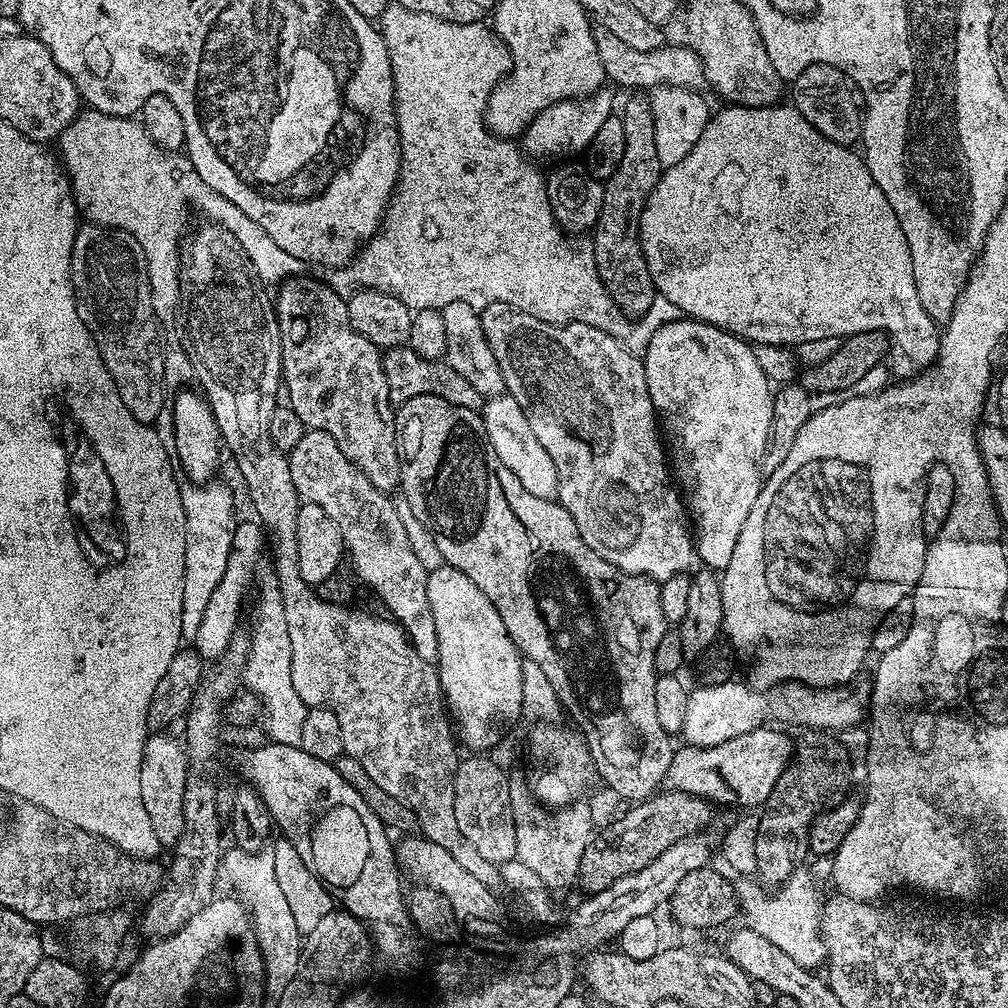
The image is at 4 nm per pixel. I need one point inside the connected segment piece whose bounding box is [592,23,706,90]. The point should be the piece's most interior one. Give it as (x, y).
(680, 67)

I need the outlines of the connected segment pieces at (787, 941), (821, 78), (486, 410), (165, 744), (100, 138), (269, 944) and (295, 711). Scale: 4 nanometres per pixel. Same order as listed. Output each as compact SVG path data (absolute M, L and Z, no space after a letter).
M797 870L787 884L779 889L778 894L768 894L757 906L756 917L750 920L751 927L770 938L774 946L780 947L785 954L790 954L790 958L794 958L794 962L798 962L804 968L812 968L817 966L816 964L823 965L826 960L824 939L820 933L822 900L821 897L816 897L816 892L812 889L813 877L809 876L804 870Z
M810 64L801 67L800 73L790 84L791 103L800 111L802 118L818 130L830 142L838 142L845 146L852 146L861 139L864 131L864 110L861 97L856 86L843 68L835 68L829 64Z
M510 395L494 396L483 405L482 415L486 434L490 438L490 444L494 446L494 454L502 458L506 470L510 470L514 478L518 478L518 482L522 482L522 486L530 490L530 494L534 494L534 498L556 500L558 470L550 454L542 450L542 442L534 438L534 430L530 430L530 422L522 406L518 406L518 402L514 402L514 398Z
M152 734L144 741L142 754L142 802L161 846L175 846L184 825L184 799L188 781L188 754L175 735Z
M85 107L60 135L59 155L72 183L76 211L87 223L117 228L138 238L150 278L155 309L169 307L176 299L176 266L182 262L180 235L184 232L184 204L197 208L211 223L225 228L246 250L257 277L265 285L279 285L301 271L302 261L286 254L258 226L222 194L210 190L194 170L187 155L166 152L152 141L136 118L111 116Z
M235 846L229 847L221 855L219 879L224 880L236 890L252 921L252 929L256 932L256 941L264 958L264 991L275 998L290 986L290 978L298 970L302 934L296 928L294 914L290 914L290 906L286 902L282 890L278 887L278 878L274 874L274 854L271 850L263 852L247 852Z
M271 575L264 576L260 580L260 601L256 604L256 622L254 624L253 632L250 632L250 645L247 656L247 664L244 667L244 678L243 683L246 685L247 691L251 695L258 697L262 705L262 724L265 724L268 727L268 736L267 739L274 744L295 744L299 745L300 739L302 738L302 722L306 718L308 713L308 708L302 702L302 698L298 698L298 690L294 690L294 678L290 674L291 665L289 663L289 645L288 637L285 635L285 619L286 619L286 610L282 606L282 594L280 593L279 586L276 585L275 579Z

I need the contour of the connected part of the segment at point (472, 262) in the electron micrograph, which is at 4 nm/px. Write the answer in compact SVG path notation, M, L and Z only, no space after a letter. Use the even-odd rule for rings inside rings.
M398 2L389 3L388 8L380 15L378 21L380 32L390 53L392 62L392 77L396 83L396 125L400 135L400 179L396 182L396 190L388 209L384 212L382 227L376 235L369 238L364 247L357 252L351 264L343 268L329 271L326 276L327 283L331 284L341 294L351 293L353 290L371 290L385 292L398 298L407 308L419 310L422 308L435 308L443 310L450 302L466 302L471 308L482 310L487 304L506 302L534 318L547 324L585 324L602 330L602 334L610 334L626 350L643 354L650 338L662 327L670 322L681 319L682 314L674 302L665 296L657 295L646 310L646 314L639 318L626 315L616 305L614 298L606 290L602 278L598 274L598 266L594 262L591 251L587 247L575 248L563 228L557 224L552 207L548 201L548 182L545 173L539 172L537 165L526 155L523 147L515 139L495 136L484 120L484 111L488 105L490 94L498 87L500 81L512 71L512 55L510 50L500 41L500 37L487 23L459 24L438 18L434 14L422 14L418 10L406 10Z

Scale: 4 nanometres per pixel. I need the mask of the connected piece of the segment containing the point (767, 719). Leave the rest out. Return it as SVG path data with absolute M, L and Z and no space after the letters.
M736 678L710 684L707 686L693 687L688 694L686 702L686 722L682 722L683 743L690 748L705 748L718 746L718 742L730 742L730 738L738 738L738 734L746 734L755 728L768 725L788 726L784 724L801 724L804 730L827 730L832 734L840 734L843 728L852 728L860 719L865 719L866 709L870 704L867 691L859 692L856 686L841 686L839 688L810 688L807 684L795 682L785 683L771 690L757 690L747 683L739 684Z

